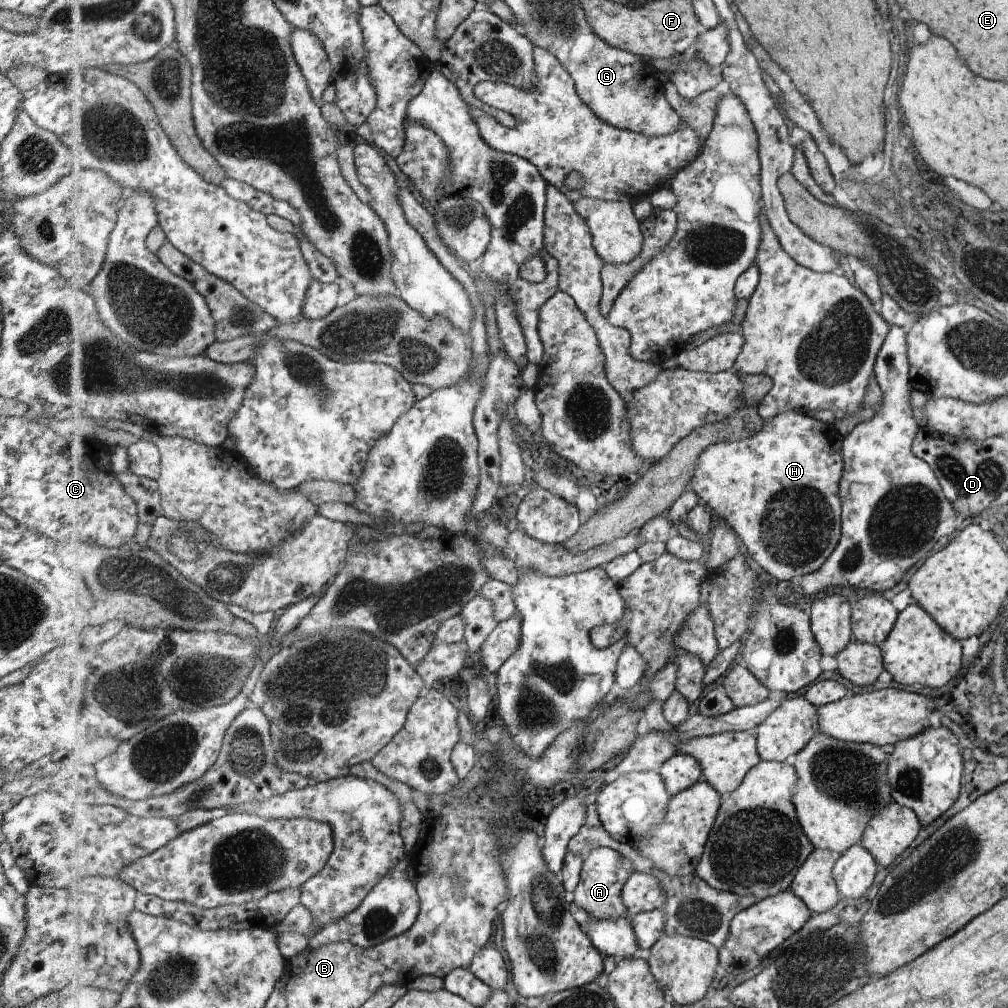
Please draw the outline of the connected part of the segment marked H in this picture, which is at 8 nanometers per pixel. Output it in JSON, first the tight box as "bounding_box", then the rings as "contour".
{"bounding_box":[690,411,845,582],"contour":[[[790,411],[782,413],[777,417],[767,419],[763,430],[753,437],[747,436],[740,440],[723,441],[707,448],[707,452],[703,452],[703,456],[699,460],[699,466],[695,470],[695,476],[691,480],[690,487],[695,488],[695,492],[699,492],[702,501],[712,509],[715,517],[721,521],[725,520],[740,537],[745,547],[747,547],[747,554],[753,564],[771,574],[778,581],[797,582],[822,568],[823,564],[834,555],[834,551],[838,548],[842,539],[843,502],[840,496],[840,484],[845,470],[842,456],[844,438],[834,424],[816,420],[805,412]]]}

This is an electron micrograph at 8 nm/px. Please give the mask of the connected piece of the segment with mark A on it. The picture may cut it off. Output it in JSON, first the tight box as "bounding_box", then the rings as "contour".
{"bounding_box":[571,847,636,918],"contour":[[[610,847],[593,850],[584,860],[582,876],[576,891],[571,896],[575,905],[587,913],[589,918],[615,918],[615,916],[629,917],[629,910],[623,902],[625,884],[636,872],[633,862]]]}

